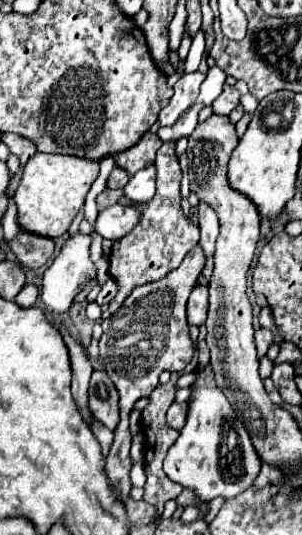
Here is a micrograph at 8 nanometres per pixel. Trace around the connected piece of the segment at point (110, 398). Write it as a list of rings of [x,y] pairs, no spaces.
[[[100,368],[94,370],[90,380],[90,410],[94,418],[98,418],[106,428],[114,430],[120,420],[118,392],[108,374]]]

